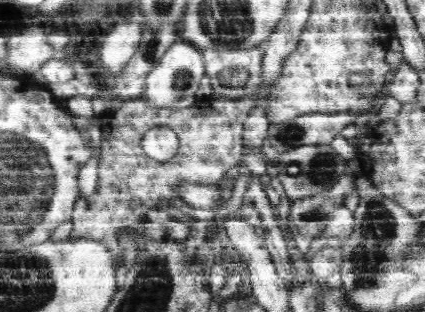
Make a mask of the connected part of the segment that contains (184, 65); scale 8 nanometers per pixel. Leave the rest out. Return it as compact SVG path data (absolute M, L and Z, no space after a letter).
M175 43L173 47L169 47L169 51L161 57L159 65L147 75L147 89L145 95L149 97L151 105L156 107L167 108L181 99L181 97L195 96L199 91L199 81L201 77L205 77L205 63L203 63L203 55L199 49L195 49L189 43Z

